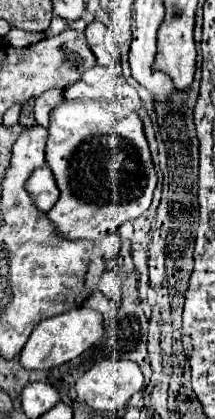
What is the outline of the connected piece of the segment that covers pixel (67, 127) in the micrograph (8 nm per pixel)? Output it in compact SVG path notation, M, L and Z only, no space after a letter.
M62 101L50 113L48 125L48 143L46 143L46 163L52 169L60 199L50 209L48 219L52 221L56 233L60 237L74 239L92 239L98 241L110 233L114 233L122 219L132 221L140 217L152 203L152 191L156 187L156 171L150 159L148 143L142 131L142 119L138 113L122 107L112 101Z

